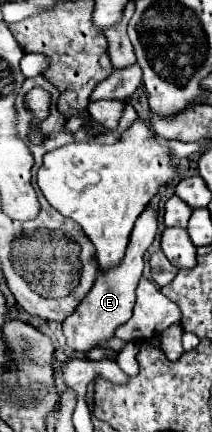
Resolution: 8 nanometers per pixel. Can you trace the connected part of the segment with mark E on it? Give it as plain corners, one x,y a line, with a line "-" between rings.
147,207
139,215
139,219
135,221
133,233
131,233
127,253
125,253
123,261
119,263
119,267
113,267
107,273
97,275
91,291
79,303
75,313
63,321
63,335
67,339
67,347
71,347
75,353
87,353
93,347
99,347
101,343
109,341
115,335
115,329
119,325
127,323
127,319
131,317
131,309
135,305
135,287
137,287
141,273
143,273
143,255
145,255
147,247
153,243
155,233
157,233
157,217
155,215
157,213
153,207

